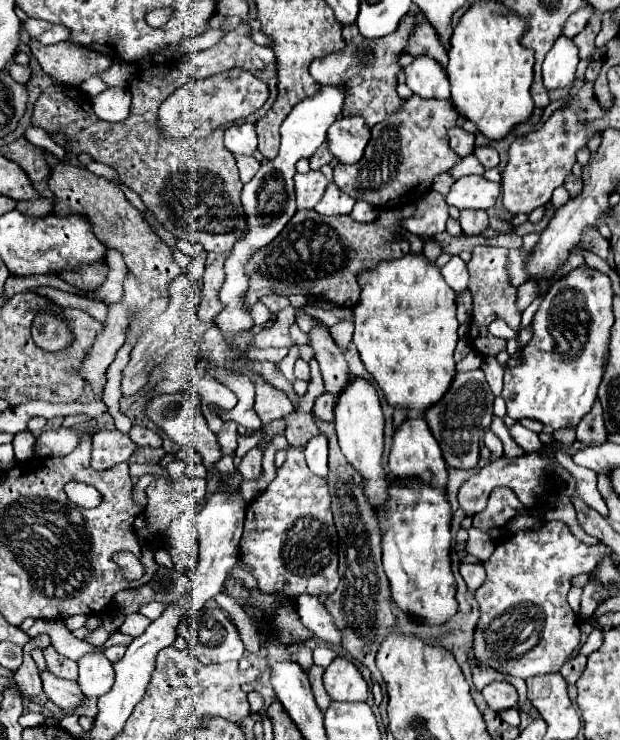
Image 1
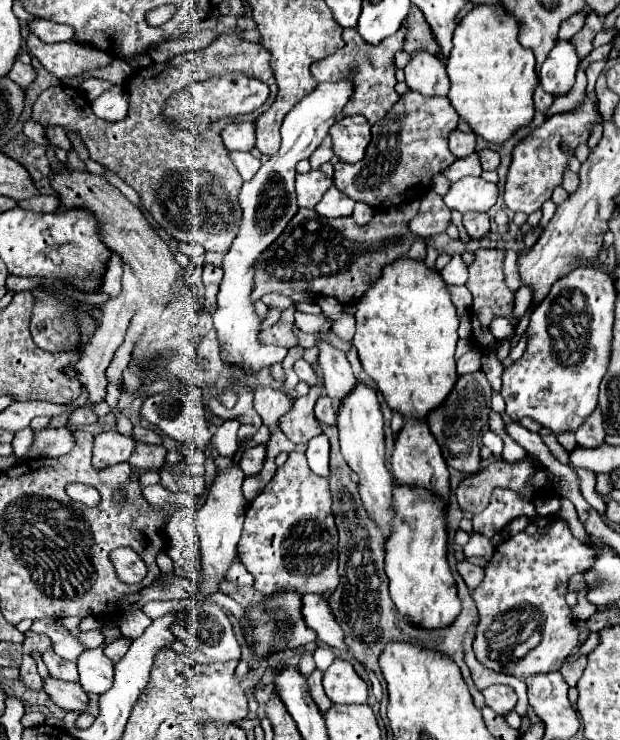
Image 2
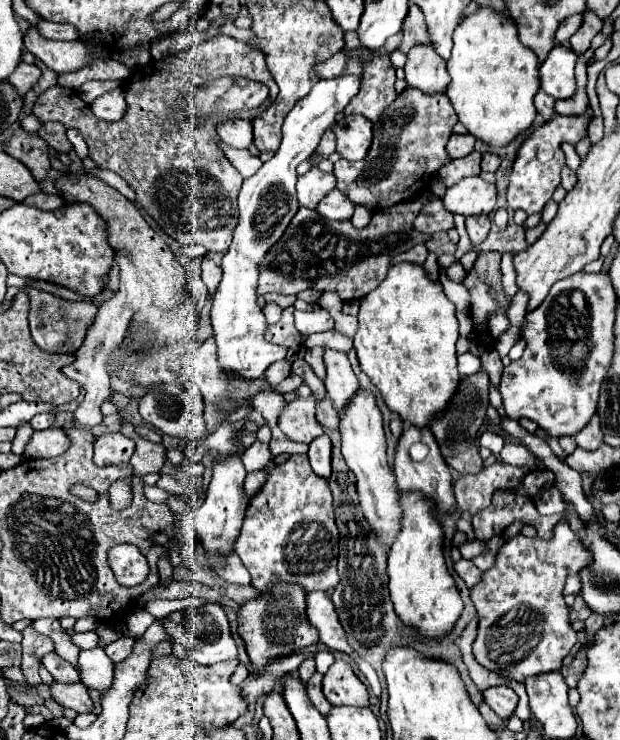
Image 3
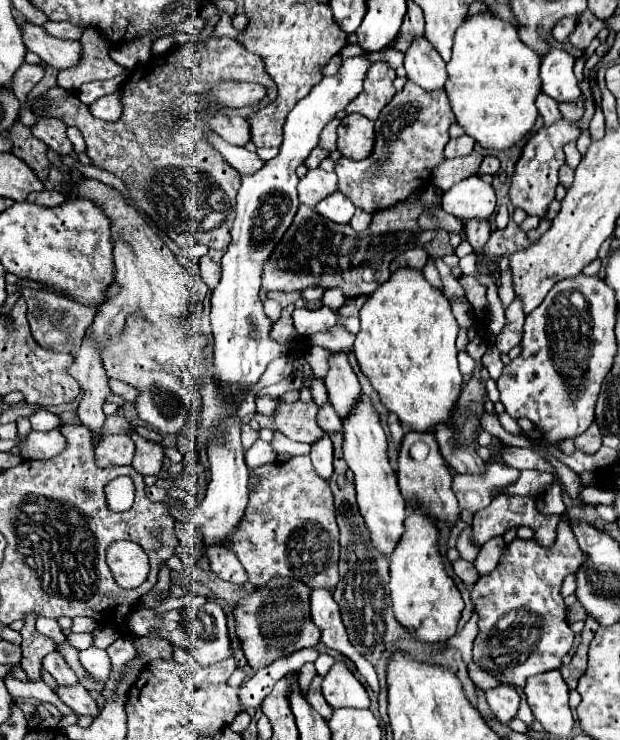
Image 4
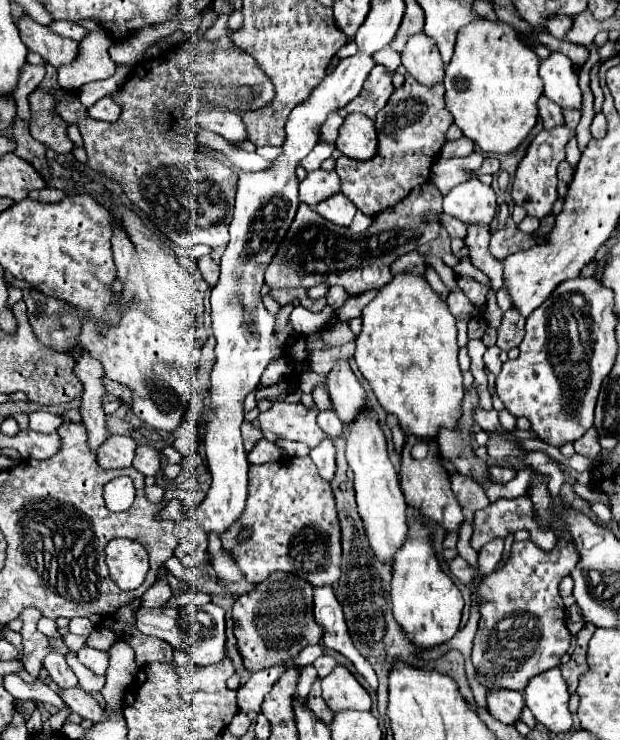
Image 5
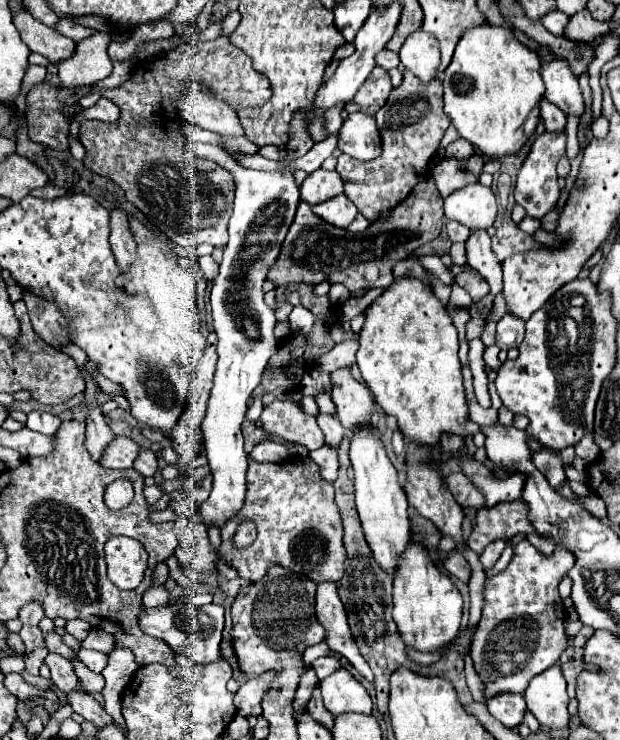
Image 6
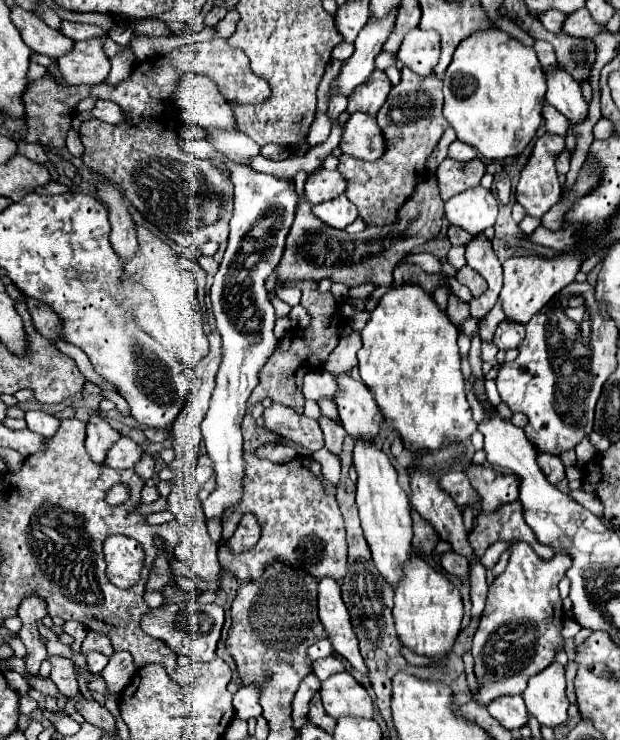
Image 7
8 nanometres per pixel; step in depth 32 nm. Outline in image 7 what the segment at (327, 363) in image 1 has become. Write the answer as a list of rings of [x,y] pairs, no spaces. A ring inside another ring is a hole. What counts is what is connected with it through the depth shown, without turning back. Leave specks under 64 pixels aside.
[[[346,372],[336,374],[334,378],[338,382],[334,402],[338,406],[340,422],[346,432],[352,438],[376,438],[378,424],[374,422],[374,416],[378,414],[378,406],[368,386],[364,386],[364,382],[354,380]]]

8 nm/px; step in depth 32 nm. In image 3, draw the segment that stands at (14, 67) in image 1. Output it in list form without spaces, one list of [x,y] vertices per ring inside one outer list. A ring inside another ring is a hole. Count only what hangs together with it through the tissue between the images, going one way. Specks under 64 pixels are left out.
[[[20,62],[20,64],[16,66],[10,82],[12,82],[12,84],[16,86],[16,90],[24,96],[38,78],[40,78],[40,70],[38,70],[34,64],[24,64],[24,62]]]

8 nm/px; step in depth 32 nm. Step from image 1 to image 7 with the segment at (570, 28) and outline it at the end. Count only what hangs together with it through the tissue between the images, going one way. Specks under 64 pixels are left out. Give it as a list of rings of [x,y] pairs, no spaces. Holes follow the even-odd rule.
[[[548,10],[540,16],[540,22],[544,24],[546,30],[554,32],[554,34],[560,34],[562,32],[562,26],[564,26],[564,14],[560,14],[560,10]]]

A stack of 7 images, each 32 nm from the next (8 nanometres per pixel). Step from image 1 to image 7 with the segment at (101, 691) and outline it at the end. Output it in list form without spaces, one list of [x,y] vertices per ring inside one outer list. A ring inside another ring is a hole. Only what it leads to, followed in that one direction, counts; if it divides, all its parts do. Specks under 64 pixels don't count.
[[[84,652],[84,658],[86,658],[88,668],[96,674],[100,674],[100,670],[104,670],[104,666],[108,664],[108,658],[100,652]]]

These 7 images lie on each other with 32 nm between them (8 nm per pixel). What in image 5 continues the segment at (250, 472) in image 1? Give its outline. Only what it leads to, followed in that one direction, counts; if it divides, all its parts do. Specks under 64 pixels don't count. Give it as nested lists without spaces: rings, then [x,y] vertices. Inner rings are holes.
[[[260,440],[248,452],[248,462],[254,464],[254,466],[260,466],[260,464],[266,464],[266,462],[274,462],[274,456],[282,456],[282,452],[272,442]]]

